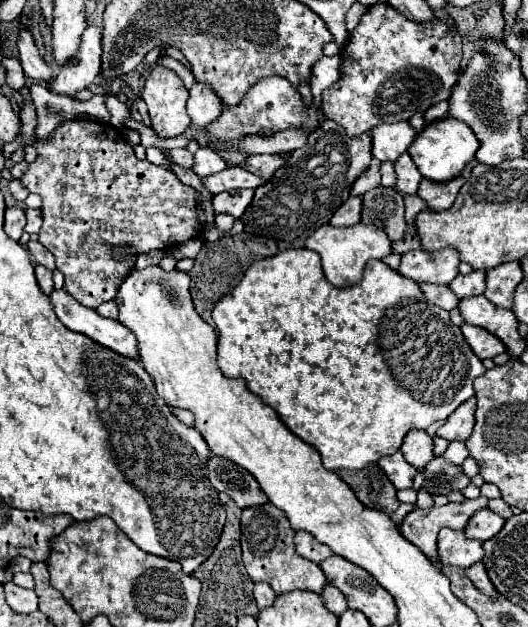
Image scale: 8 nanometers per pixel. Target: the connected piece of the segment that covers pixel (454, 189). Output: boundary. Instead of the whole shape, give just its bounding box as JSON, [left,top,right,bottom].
[417,160,477,212]

